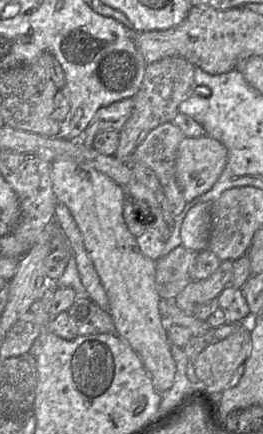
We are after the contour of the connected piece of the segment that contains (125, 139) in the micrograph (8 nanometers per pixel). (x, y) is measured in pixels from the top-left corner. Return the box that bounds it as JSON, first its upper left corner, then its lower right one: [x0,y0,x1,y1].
[114,57,196,163]

